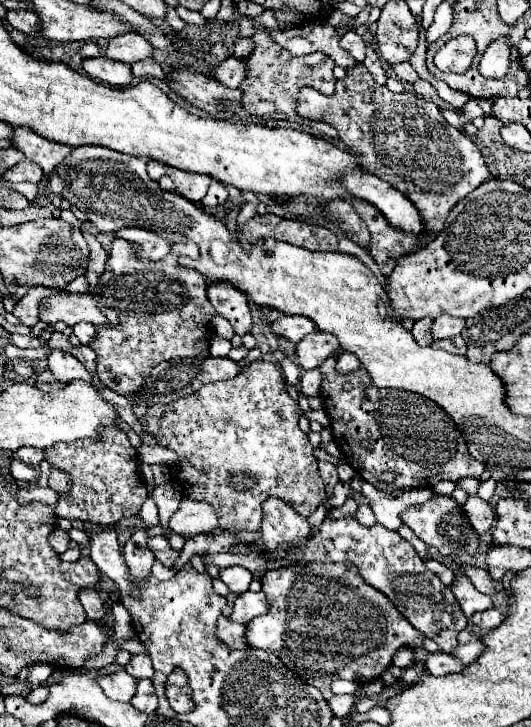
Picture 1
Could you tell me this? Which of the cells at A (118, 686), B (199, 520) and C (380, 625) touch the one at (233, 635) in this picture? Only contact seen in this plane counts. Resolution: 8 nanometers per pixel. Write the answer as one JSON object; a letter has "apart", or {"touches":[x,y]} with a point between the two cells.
{"A":"apart","B":"apart","C":{"touches":[245,636]}}

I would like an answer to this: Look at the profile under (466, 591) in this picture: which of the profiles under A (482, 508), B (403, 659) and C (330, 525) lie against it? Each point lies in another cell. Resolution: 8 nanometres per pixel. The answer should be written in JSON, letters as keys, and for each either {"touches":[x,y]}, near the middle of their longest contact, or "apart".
{"A":"apart","B":"apart","C":{"touches":[458,603]}}

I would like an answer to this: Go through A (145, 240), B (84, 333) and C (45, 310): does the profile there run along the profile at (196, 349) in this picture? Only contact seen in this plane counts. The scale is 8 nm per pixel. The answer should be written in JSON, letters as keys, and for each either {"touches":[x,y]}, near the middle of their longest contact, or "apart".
{"A":{"touches":[139,250]},"B":{"touches":[93,336]},"C":{"touches":[102,312]}}

